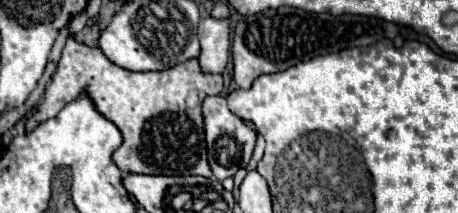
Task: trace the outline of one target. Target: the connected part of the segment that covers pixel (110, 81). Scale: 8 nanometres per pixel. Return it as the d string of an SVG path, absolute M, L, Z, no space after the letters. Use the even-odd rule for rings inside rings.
M68 38L52 84L46 90L36 114L28 118L26 128L32 130L40 122L56 116L62 106L76 100L80 92L88 92L98 112L120 128L124 142L116 150L114 162L124 174L212 176L204 140L202 100L210 94L222 92L222 76L202 72L196 58L186 60L170 70L132 72L112 64L100 48L88 48L74 38ZM154 118L164 118L164 130L160 130L160 134L152 134L150 130Z

